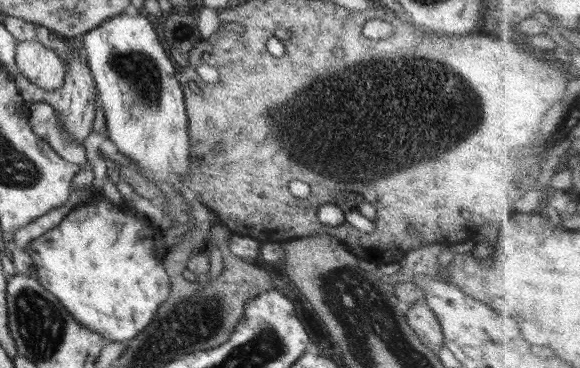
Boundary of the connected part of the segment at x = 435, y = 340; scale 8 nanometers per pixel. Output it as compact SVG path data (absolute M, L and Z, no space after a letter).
M420 301L411 305L405 311L405 318L407 318L407 324L415 330L415 334L421 338L421 342L425 343L427 347L444 346L444 335L439 320L437 320L435 312L425 302Z

